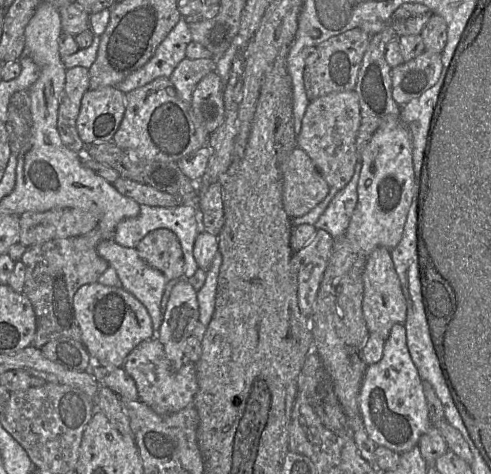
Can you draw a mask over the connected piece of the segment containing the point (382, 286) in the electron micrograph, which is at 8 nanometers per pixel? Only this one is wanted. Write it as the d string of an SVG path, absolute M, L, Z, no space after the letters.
M385 247L375 248L366 258L362 310L369 333L377 333L384 340L388 338L394 324L404 324L406 320L406 300L390 250Z

